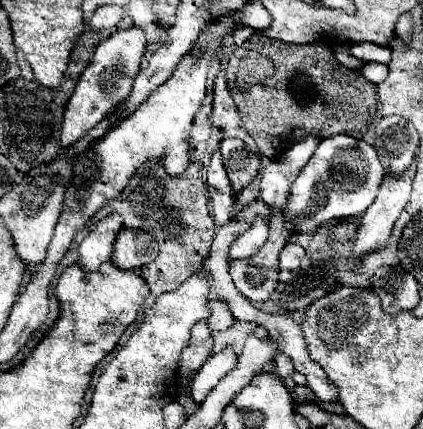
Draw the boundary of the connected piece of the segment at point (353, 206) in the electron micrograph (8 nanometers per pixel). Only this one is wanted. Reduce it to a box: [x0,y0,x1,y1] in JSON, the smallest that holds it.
[283,134,383,234]

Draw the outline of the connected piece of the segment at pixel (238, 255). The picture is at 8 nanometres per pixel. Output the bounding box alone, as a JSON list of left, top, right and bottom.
[229,218,269,260]

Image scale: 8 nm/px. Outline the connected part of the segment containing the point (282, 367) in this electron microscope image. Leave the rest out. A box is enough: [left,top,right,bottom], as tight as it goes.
[275,354,295,378]

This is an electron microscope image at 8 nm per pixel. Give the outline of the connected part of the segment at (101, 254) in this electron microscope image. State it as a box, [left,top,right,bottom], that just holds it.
[79,214,123,272]

